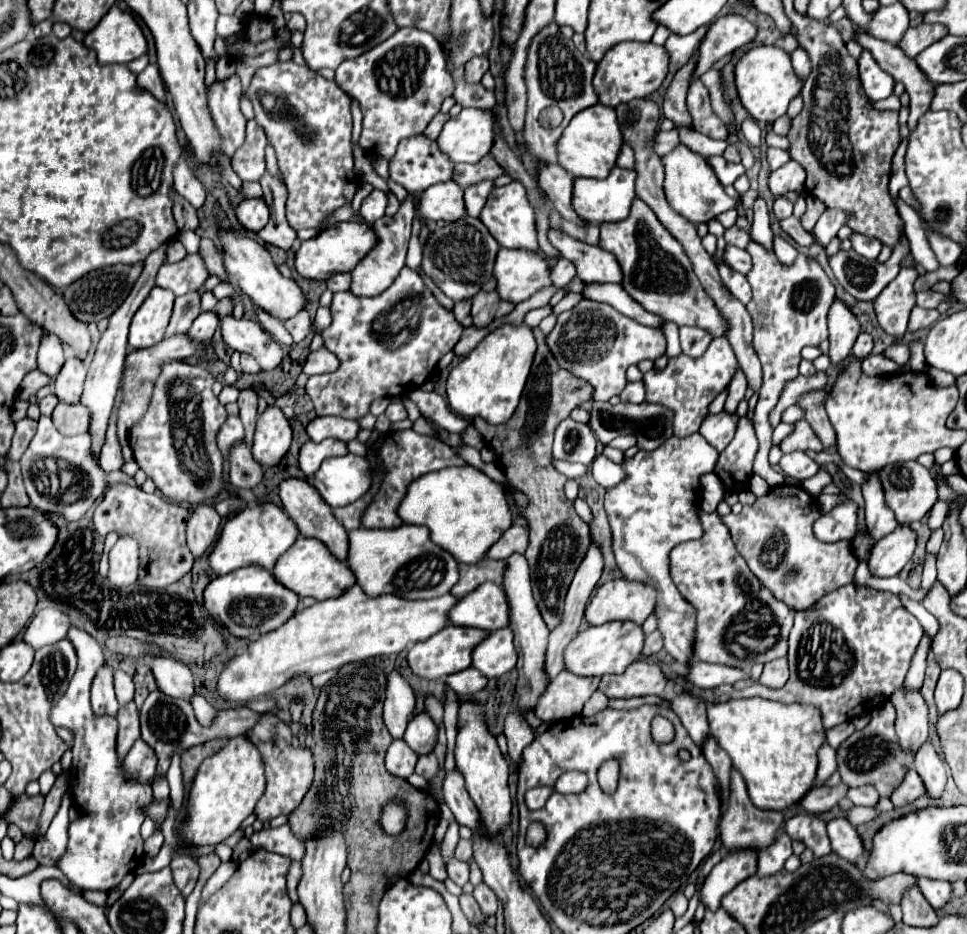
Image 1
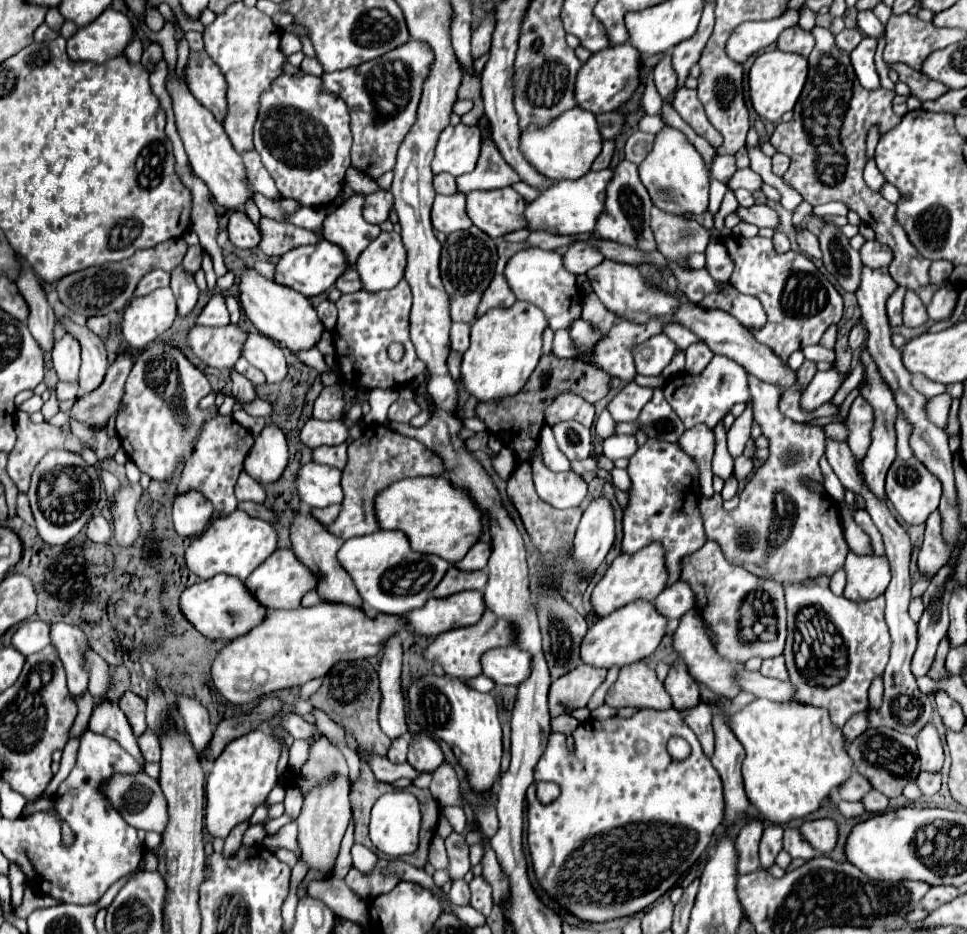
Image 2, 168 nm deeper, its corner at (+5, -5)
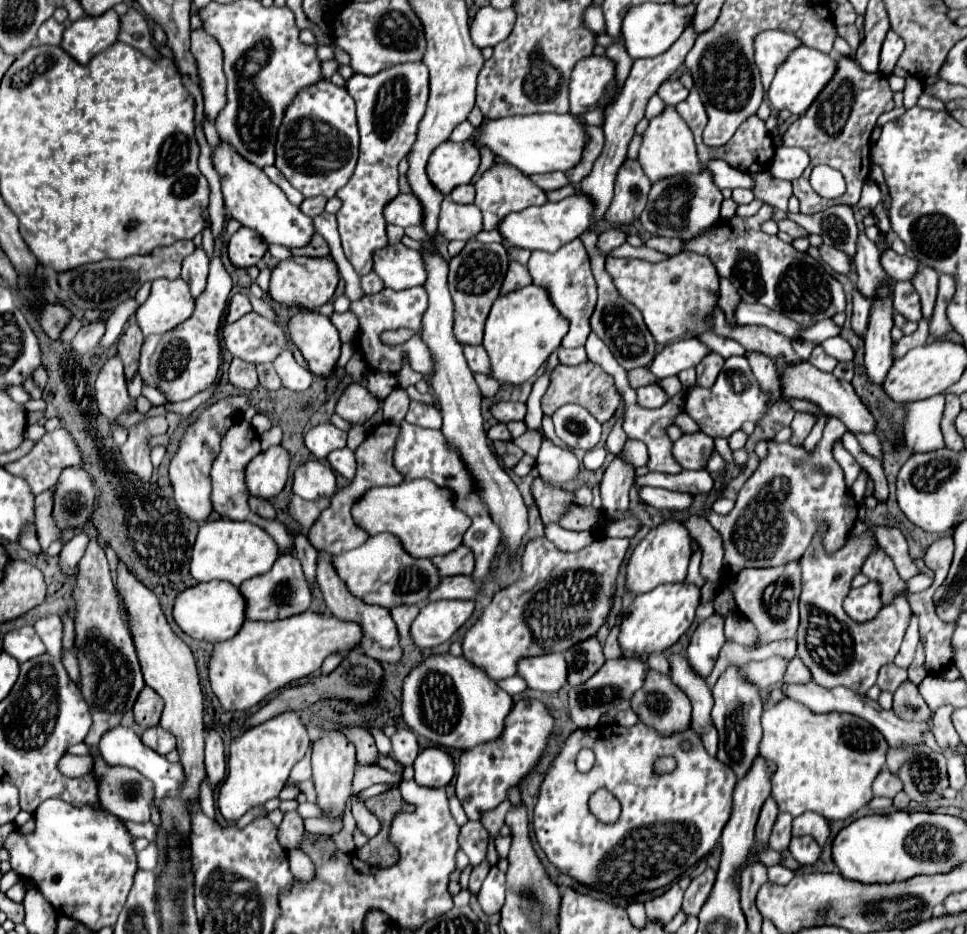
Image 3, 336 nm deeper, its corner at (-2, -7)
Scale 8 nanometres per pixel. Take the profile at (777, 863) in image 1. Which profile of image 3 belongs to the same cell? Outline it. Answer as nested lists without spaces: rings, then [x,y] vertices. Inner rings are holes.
[[[778,814],[778,820],[772,828],[772,836],[770,836],[768,846],[776,852],[784,852],[784,850],[788,850],[790,840],[792,840],[792,816]]]

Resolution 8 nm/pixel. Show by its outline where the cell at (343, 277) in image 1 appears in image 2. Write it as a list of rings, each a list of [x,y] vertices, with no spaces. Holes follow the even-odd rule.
[[[345,270],[345,272],[337,278],[335,286],[337,286],[341,292],[357,292],[357,290],[363,288],[363,286],[361,286],[361,278],[359,278],[359,274],[357,274],[355,270]]]

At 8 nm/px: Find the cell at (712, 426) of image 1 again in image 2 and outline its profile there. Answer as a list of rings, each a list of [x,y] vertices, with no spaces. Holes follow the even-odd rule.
[[[693,426],[681,434],[677,444],[685,454],[689,454],[693,458],[693,462],[697,462],[701,494],[713,496],[713,486],[711,486],[711,478],[713,478],[711,458],[713,458],[713,450],[715,450],[713,430],[709,430],[707,426]]]

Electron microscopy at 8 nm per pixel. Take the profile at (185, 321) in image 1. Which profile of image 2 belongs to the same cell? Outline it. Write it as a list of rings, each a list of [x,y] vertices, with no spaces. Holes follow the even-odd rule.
[[[177,266],[171,272],[171,290],[177,298],[179,316],[187,316],[197,304],[197,296],[199,296],[199,288],[195,284],[193,274],[189,274],[183,266]]]

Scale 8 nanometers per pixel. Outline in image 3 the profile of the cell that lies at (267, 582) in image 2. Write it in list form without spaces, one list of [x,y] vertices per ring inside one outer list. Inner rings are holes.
[[[290,552],[278,556],[272,570],[266,572],[264,576],[256,576],[256,578],[240,584],[240,592],[246,598],[246,618],[250,618],[250,620],[288,618],[288,616],[306,612],[312,604],[310,586],[308,586],[304,572],[302,572],[300,560]]]

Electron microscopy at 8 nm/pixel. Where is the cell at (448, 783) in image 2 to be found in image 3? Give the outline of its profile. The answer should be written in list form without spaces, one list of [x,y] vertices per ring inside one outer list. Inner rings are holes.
[[[504,800],[498,808],[494,808],[490,810],[490,812],[486,812],[486,818],[482,818],[482,824],[490,830],[490,834],[492,834],[494,838],[498,836],[500,828],[504,826],[504,816],[506,816],[508,808],[510,808],[510,802],[508,802],[508,800]],[[484,820],[486,820],[486,822],[484,822]]]

